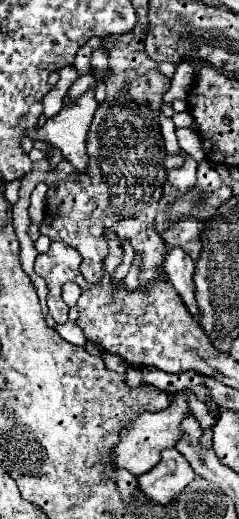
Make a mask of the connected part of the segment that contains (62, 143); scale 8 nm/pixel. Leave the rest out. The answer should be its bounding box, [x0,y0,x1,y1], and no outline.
[28,89,98,173]

